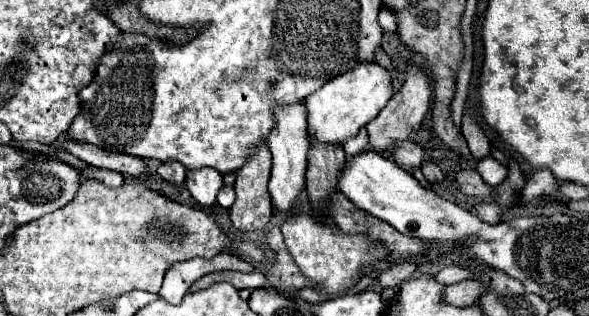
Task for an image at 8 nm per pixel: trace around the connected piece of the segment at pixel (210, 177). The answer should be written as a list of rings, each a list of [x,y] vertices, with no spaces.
[[[201,167],[187,171],[185,185],[195,201],[199,201],[201,205],[213,205],[217,191],[221,189],[221,179],[221,173],[217,173],[215,169]]]

